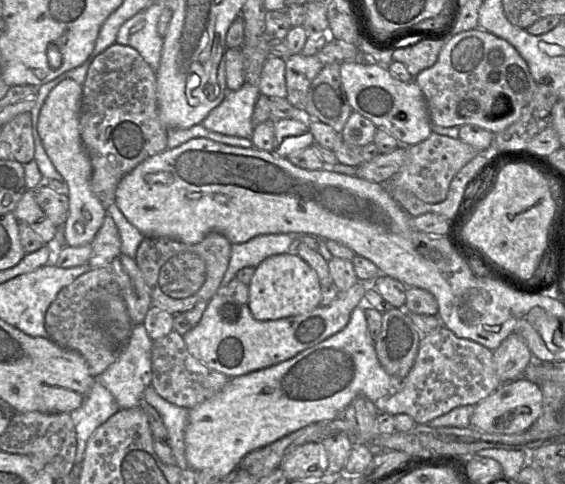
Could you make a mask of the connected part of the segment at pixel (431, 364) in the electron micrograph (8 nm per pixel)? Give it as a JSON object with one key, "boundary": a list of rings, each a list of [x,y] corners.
{"boundary":[[[445,326],[423,335],[418,353],[408,374],[403,379],[394,379],[394,390],[382,400],[375,403],[380,412],[392,415],[405,413],[417,424],[427,424],[432,419],[444,415],[452,409],[477,404],[486,398],[502,384],[493,362],[493,351],[483,345],[464,338],[457,337]]]}

